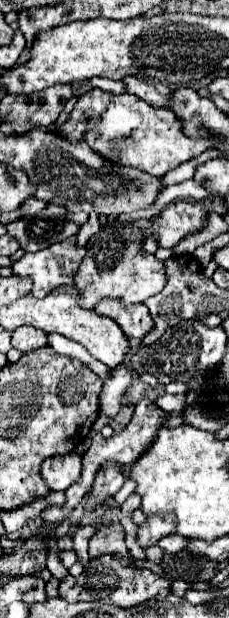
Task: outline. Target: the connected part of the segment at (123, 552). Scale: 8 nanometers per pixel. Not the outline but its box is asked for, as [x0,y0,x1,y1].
[88,522,132,566]

